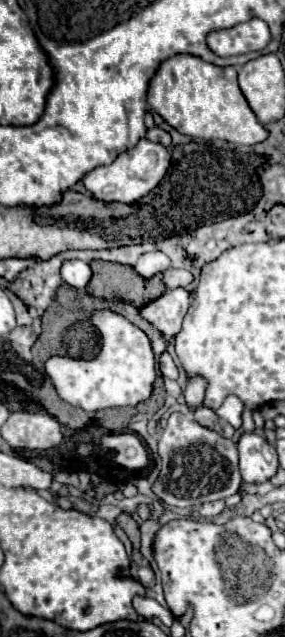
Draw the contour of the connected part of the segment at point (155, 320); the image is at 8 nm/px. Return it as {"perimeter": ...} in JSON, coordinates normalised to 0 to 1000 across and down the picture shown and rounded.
{"perimeter":[[[582,454],[575,463],[491,485],[491,495],[526,504],[526,510],[568,523],[632,520],[646,495],[667,479],[667,463],[653,454]]]}

